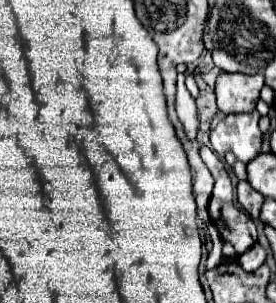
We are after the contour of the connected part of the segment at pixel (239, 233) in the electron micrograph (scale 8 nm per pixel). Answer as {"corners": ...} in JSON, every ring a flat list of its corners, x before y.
{"corners":[[201,146,201,158,215,178,215,188,209,202,211,222,217,226,223,240,231,242,237,254,243,252,243,244,251,246,257,240,257,228,253,220,233,204,233,186,221,158,207,146]]}

